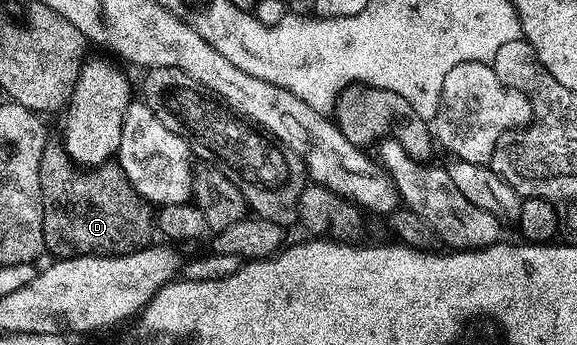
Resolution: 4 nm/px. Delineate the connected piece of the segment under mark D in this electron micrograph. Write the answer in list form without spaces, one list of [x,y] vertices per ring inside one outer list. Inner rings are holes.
[[[50,144],[41,157],[39,187],[43,199],[43,231],[45,248],[54,258],[92,257],[131,253],[150,244],[149,236],[155,233],[155,213],[150,202],[134,192],[120,164],[106,163],[85,175],[79,172],[60,144]]]

